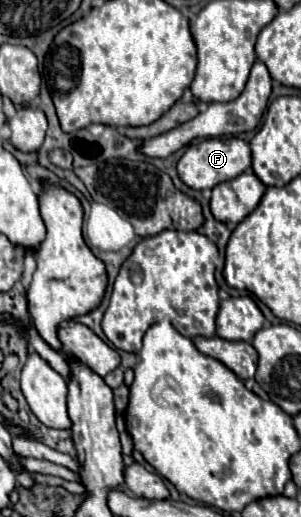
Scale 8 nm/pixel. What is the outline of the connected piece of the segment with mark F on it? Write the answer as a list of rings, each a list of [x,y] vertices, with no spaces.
[[[207,138],[199,144],[191,144],[177,162],[179,178],[193,190],[213,188],[225,180],[231,180],[251,166],[251,148],[241,138]]]

